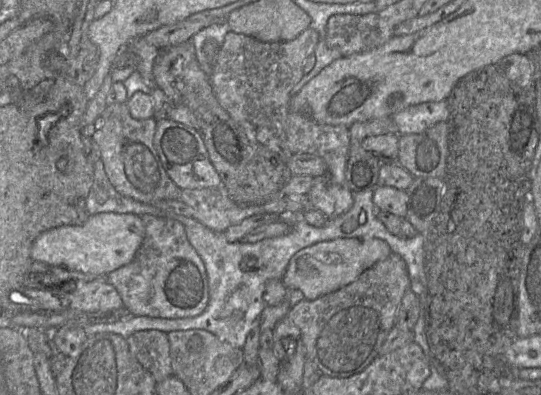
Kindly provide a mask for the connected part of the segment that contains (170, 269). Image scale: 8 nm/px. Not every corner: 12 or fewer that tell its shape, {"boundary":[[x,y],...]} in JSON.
{"boundary":[[145,214],[105,279],[134,316],[200,315],[208,277],[186,228]]}

